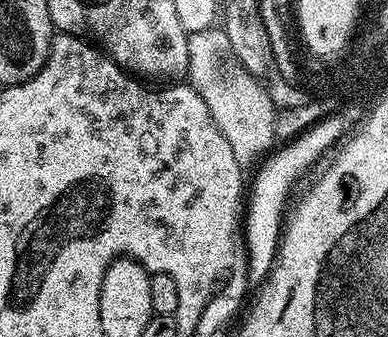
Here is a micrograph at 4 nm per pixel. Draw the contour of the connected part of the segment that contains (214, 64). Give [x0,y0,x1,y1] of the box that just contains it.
[187,28,277,168]

